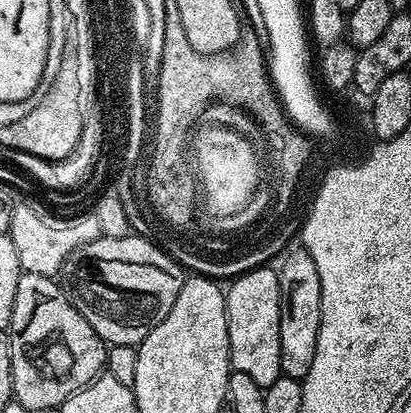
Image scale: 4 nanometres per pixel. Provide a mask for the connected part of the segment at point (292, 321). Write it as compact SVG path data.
M303 250L290 253L289 256L285 258L284 265L279 265L278 271L280 274L280 341L282 342L280 371L283 375L302 382L306 378L306 374L310 374L310 366L314 363L314 350L318 347L318 326L322 322L322 282L318 278L318 266L314 266L314 258L310 258L310 254Z

